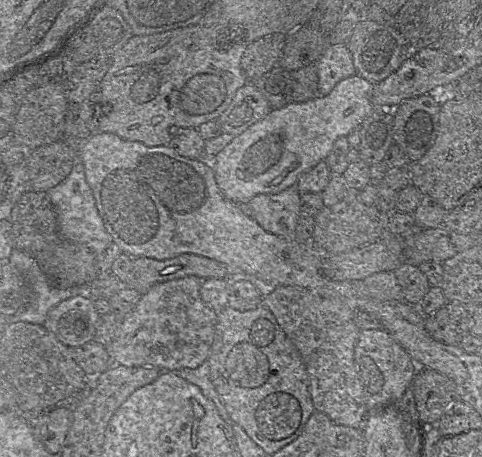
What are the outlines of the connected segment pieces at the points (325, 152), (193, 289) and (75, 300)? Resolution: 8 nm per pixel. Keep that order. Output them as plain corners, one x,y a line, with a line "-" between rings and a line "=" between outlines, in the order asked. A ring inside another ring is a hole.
355,74
337,83
328,95
317,95
305,102
290,102
282,108
272,109
265,118
235,136
215,157
215,179
225,198
241,204
250,202
258,194
277,194
296,185
302,173
326,160
339,137
347,136
369,117
375,109
370,101
375,84
=
188,276
155,284
143,294
133,311
121,320
113,341
106,345
112,364
127,367
150,366
164,371
177,371
182,368
197,368
206,361
215,336
218,312
202,301
202,282
199,277
=
75,296
53,307
43,326
61,343
75,348
93,341
99,316
93,298

